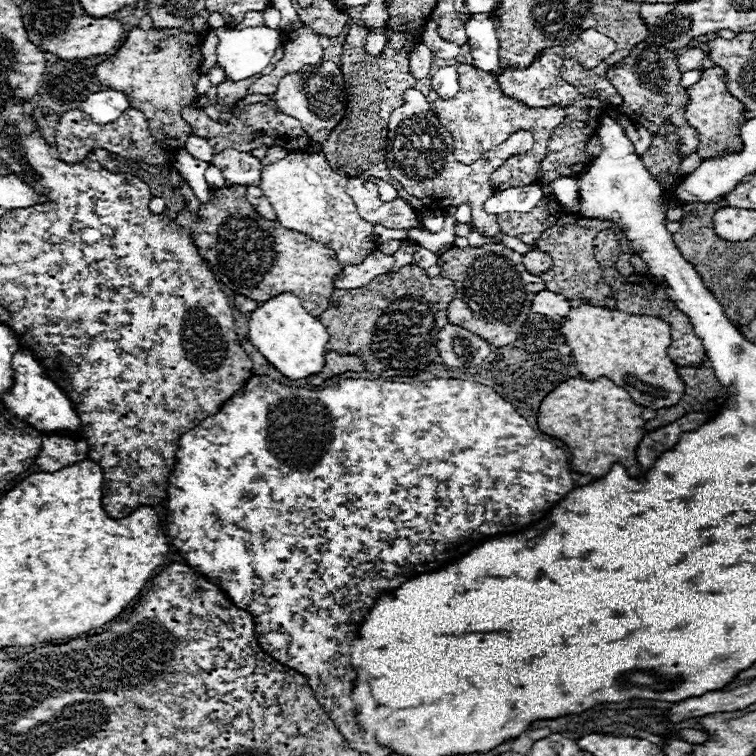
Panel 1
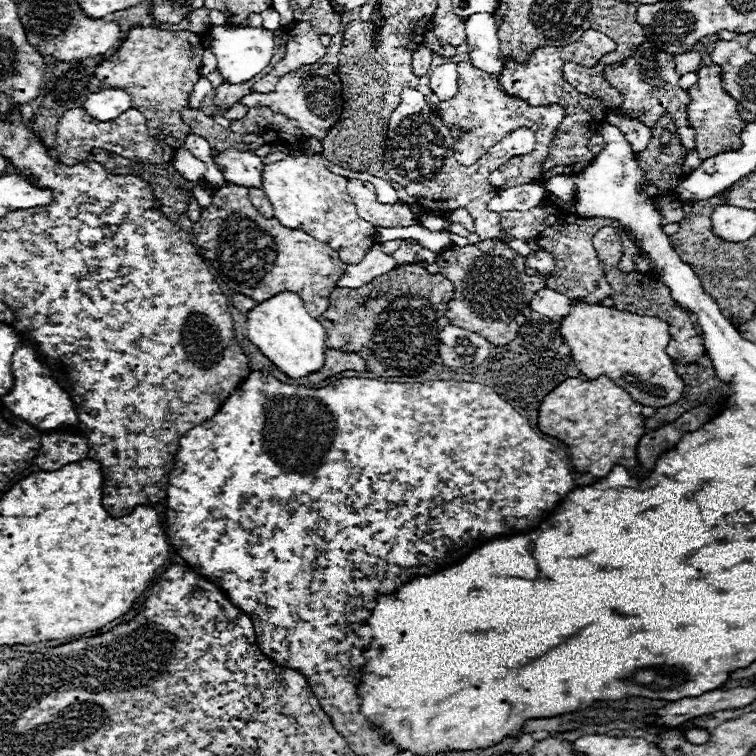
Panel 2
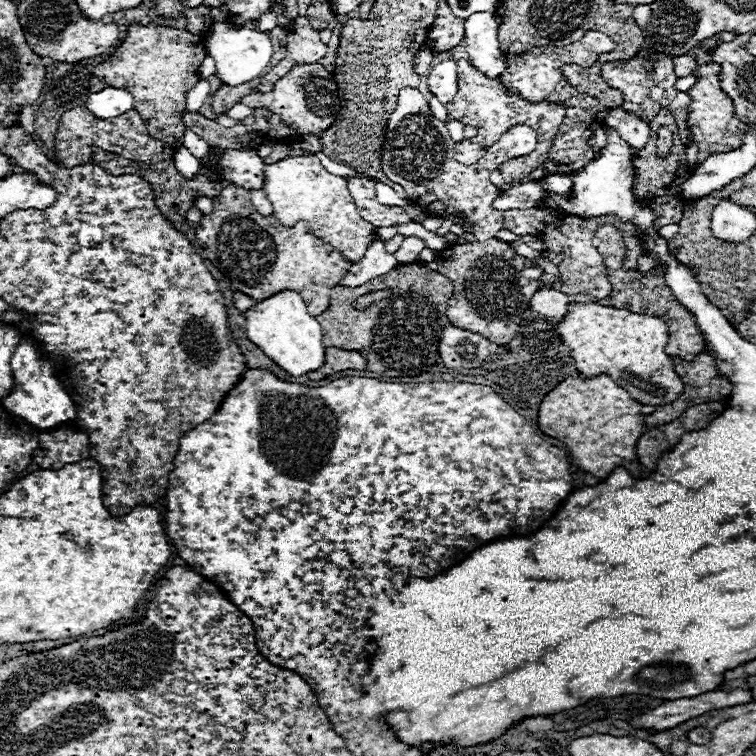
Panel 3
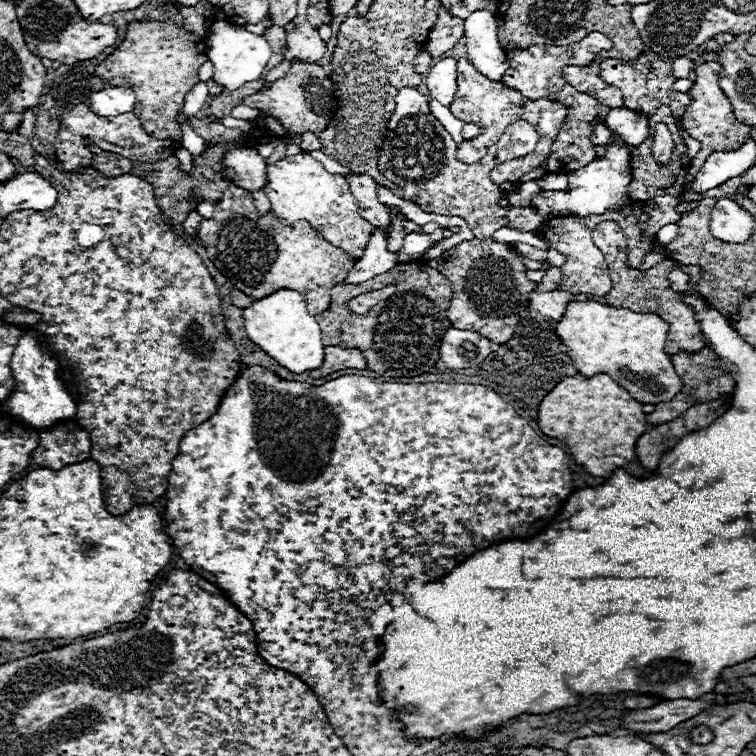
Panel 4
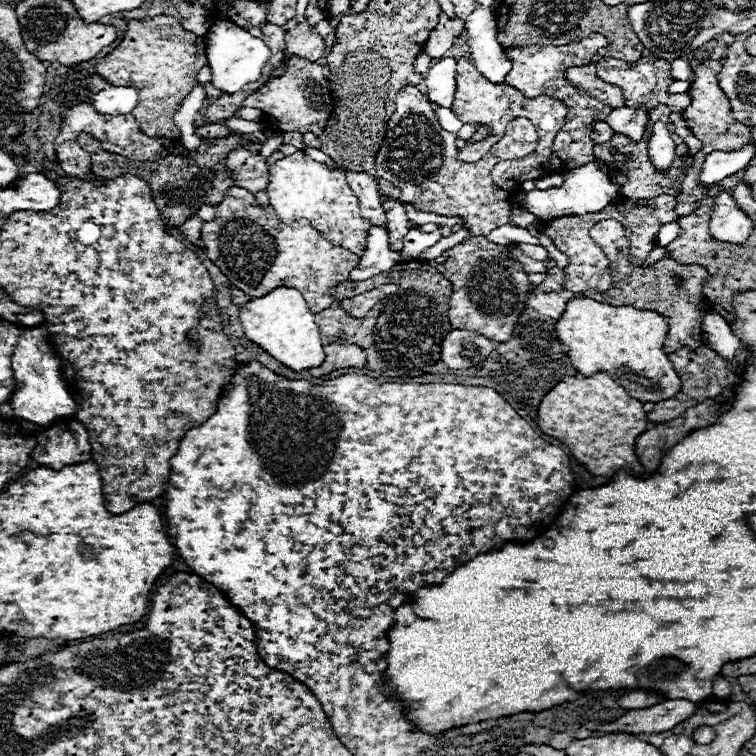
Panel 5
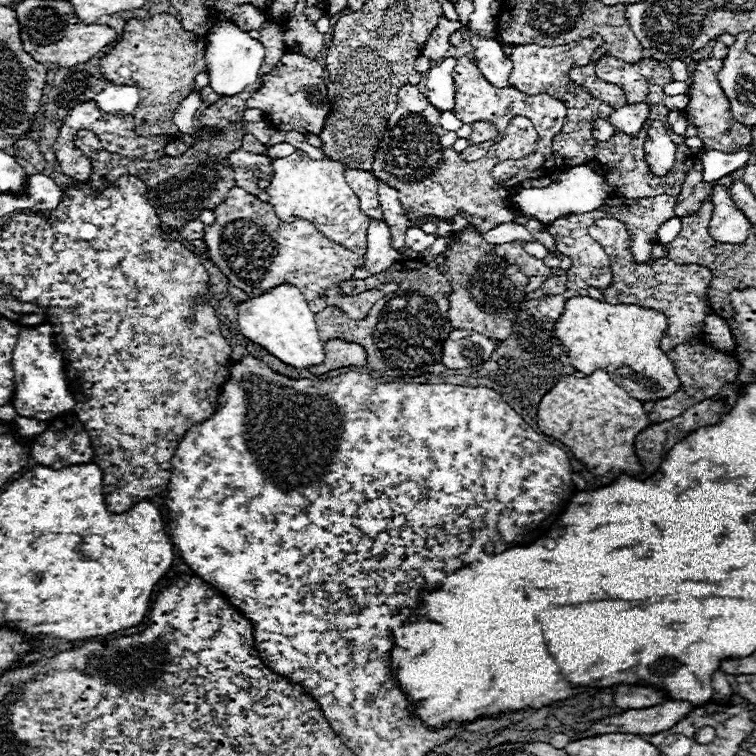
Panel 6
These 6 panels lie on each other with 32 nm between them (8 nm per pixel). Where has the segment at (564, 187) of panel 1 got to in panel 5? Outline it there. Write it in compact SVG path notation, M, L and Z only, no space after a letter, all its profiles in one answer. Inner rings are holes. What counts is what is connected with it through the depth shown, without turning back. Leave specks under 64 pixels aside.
M550 174L536 180L536 188L560 188L564 184L564 178L560 174Z

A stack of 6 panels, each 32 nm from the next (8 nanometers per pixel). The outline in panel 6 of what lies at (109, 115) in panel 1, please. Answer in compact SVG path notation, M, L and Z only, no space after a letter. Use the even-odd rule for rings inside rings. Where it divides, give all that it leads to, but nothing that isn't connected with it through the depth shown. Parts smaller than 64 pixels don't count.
M110 84L100 94L94 96L96 106L106 114L132 114L140 102L138 90L134 86L114 86Z

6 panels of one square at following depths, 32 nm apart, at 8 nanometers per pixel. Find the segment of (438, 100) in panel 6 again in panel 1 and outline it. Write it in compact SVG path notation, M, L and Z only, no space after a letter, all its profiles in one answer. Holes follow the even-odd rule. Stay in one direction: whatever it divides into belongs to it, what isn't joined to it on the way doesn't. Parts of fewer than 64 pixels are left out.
M444 66L432 76L432 88L440 94L440 98L454 98L460 90L457 66Z

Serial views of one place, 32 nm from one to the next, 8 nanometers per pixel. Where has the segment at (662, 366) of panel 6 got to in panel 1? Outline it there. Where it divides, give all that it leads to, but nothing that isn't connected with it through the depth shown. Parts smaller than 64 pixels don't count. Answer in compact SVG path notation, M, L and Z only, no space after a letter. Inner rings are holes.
M582 304L570 310L562 324L562 332L566 336L566 344L572 346L578 372L588 380L608 376L616 382L616 386L628 390L636 404L652 410L668 408L680 402L684 382L676 372L676 364L666 354L672 342L668 322L654 316L636 316Z

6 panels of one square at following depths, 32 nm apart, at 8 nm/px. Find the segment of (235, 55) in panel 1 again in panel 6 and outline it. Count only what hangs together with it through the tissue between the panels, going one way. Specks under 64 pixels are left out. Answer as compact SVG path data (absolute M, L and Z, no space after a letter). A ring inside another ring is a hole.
M218 22L212 26L212 30L206 34L208 38L208 50L204 54L206 58L206 68L210 76L210 86L220 94L220 96L232 96L242 92L248 84L254 84L260 78L260 66L264 64L266 48L260 40L250 38L248 32L240 30L232 22Z

